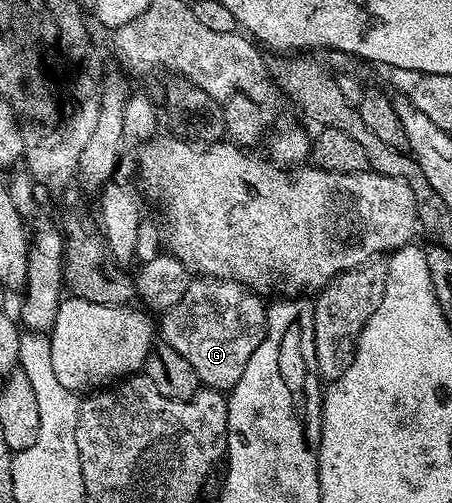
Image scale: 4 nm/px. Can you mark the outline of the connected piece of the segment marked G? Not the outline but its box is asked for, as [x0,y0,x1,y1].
[159,281,263,393]

